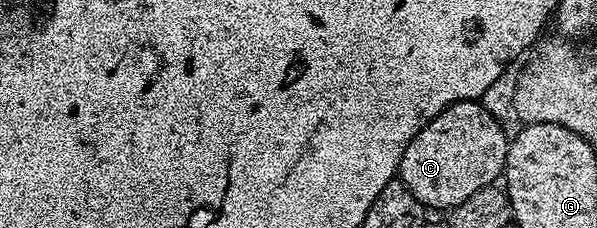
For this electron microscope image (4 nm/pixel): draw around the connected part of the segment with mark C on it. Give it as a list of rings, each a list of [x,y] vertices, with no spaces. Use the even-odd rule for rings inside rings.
[[[463,100],[452,104],[442,110],[442,114],[435,116],[425,128],[418,130],[410,146],[406,146],[406,154],[402,154],[400,159],[398,178],[408,187],[410,194],[414,194],[414,198],[424,204],[425,209],[456,208],[466,202],[470,194],[478,194],[478,190],[493,187],[503,177],[510,136],[509,133],[504,133],[504,128],[496,121],[495,114],[482,105],[480,100]]]

